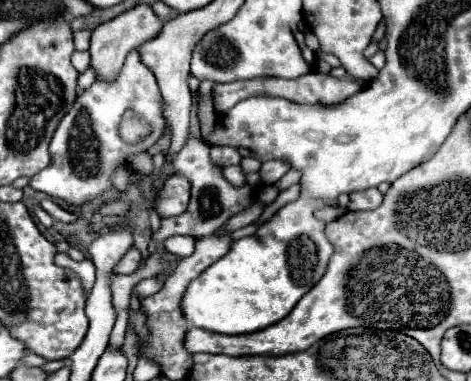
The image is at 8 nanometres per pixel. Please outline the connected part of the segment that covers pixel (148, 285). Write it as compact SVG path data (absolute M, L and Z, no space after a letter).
M148 278L148 280L142 280L140 284L136 284L136 288L134 288L134 292L136 292L136 296L138 296L138 300L142 300L144 296L148 298L148 296L152 296L156 290L160 290L164 284L162 282L158 282L156 278Z

